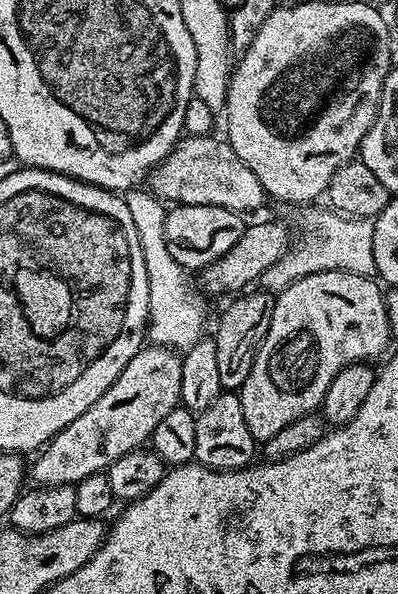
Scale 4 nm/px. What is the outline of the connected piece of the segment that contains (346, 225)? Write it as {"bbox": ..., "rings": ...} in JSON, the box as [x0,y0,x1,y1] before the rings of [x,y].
{"bbox":[259,208,376,296],"rings":[[[317,208],[306,209],[309,211],[301,218],[301,231],[295,234],[295,241],[285,251],[285,255],[275,264],[271,264],[271,268],[267,268],[267,272],[263,272],[263,276],[259,279],[260,285],[265,285],[262,287],[274,296],[287,289],[295,280],[299,280],[308,274],[318,274],[324,270],[342,270],[343,272],[351,272],[368,278],[373,278],[376,275],[372,221],[361,216],[339,214],[329,208],[324,208],[325,210],[313,209]]]}

